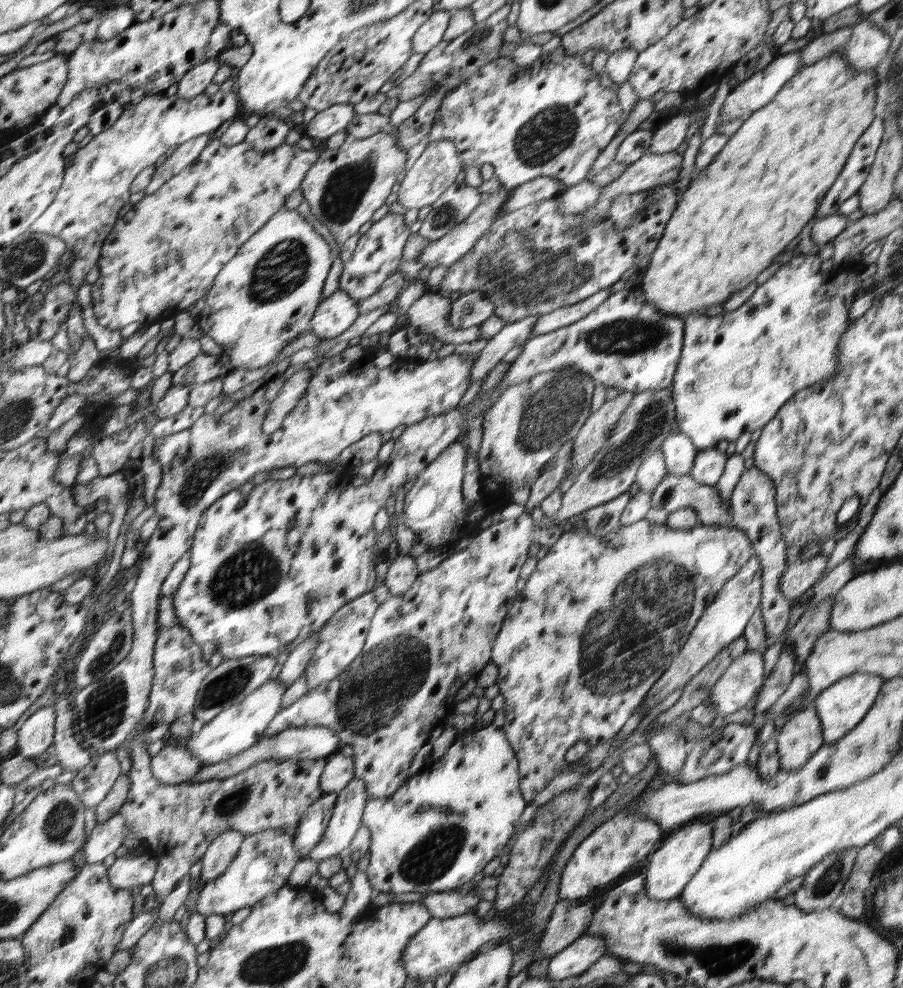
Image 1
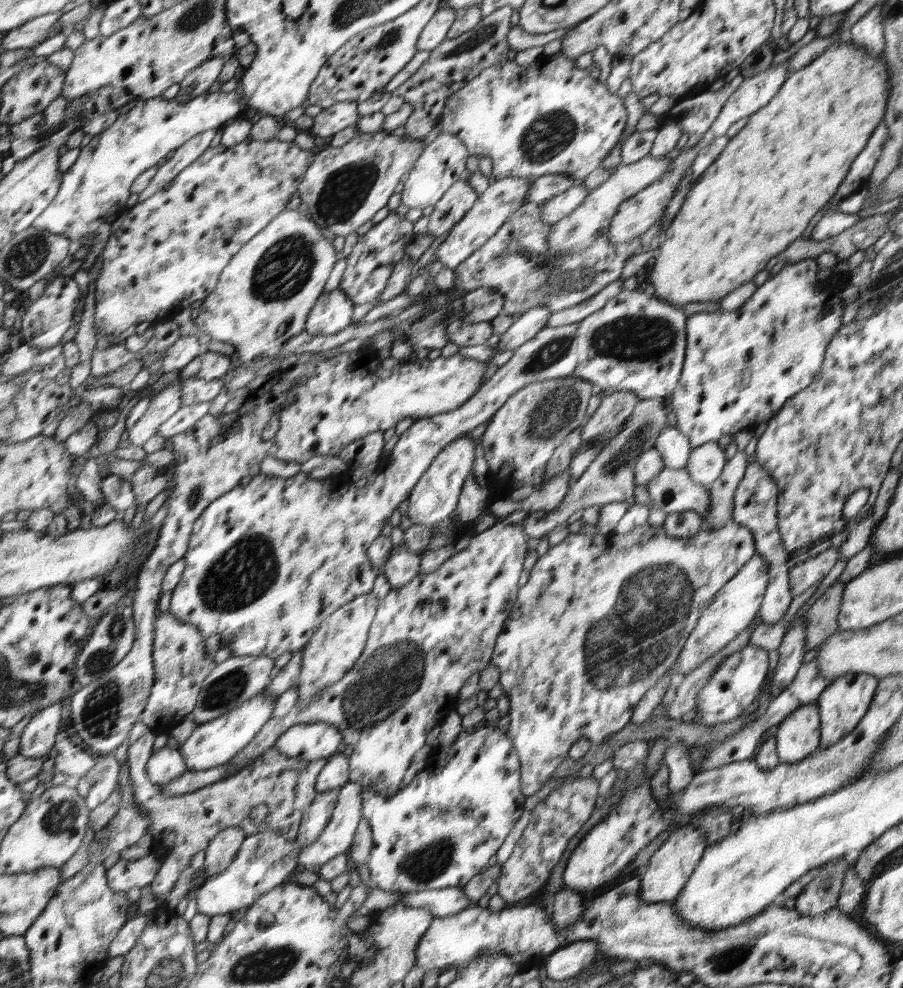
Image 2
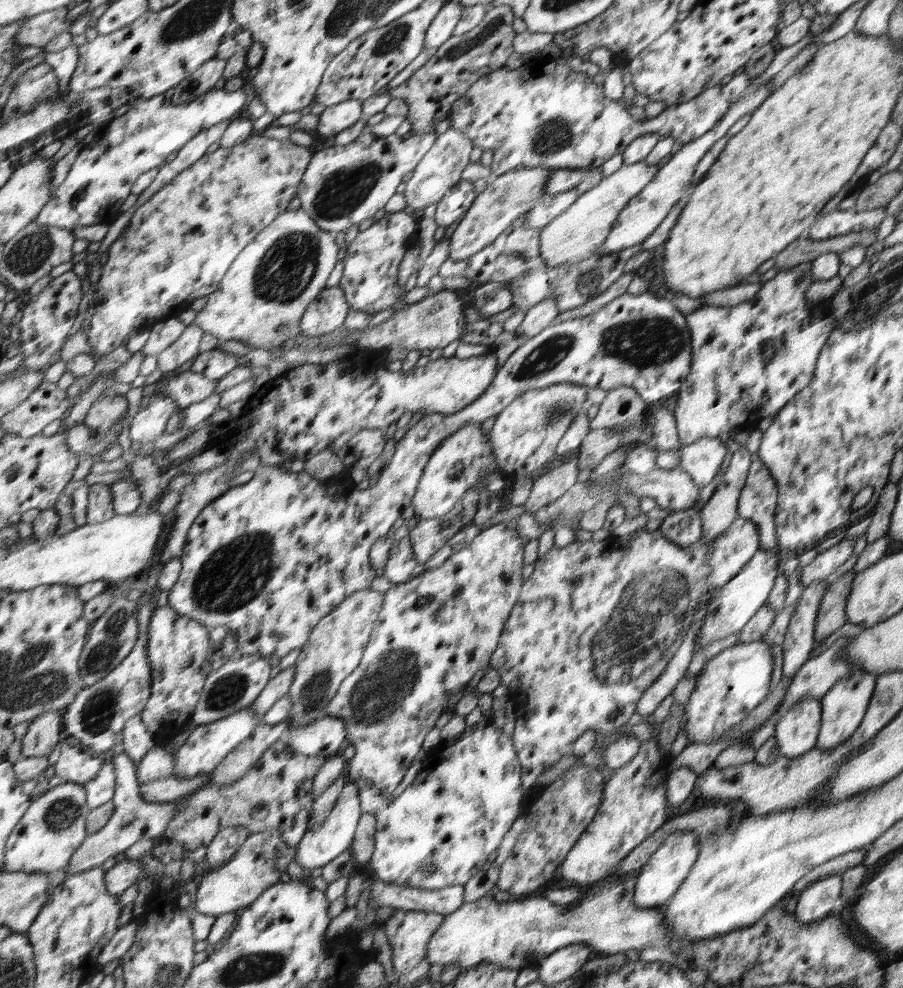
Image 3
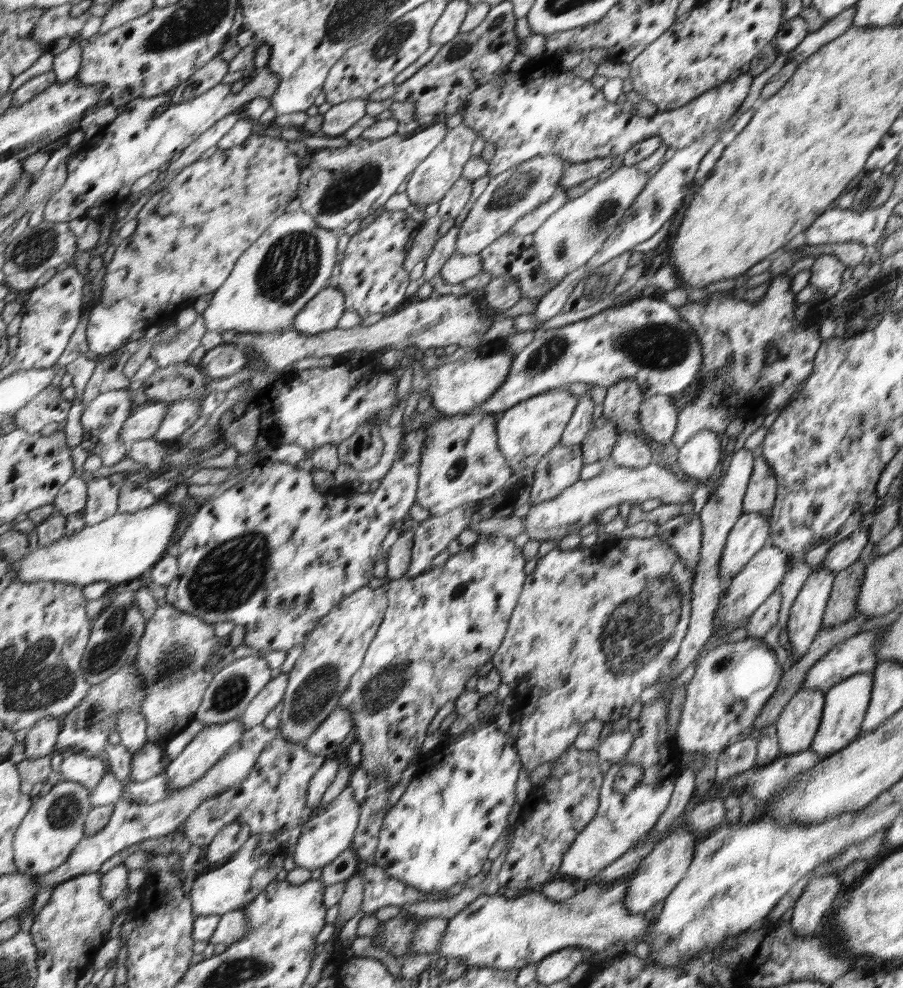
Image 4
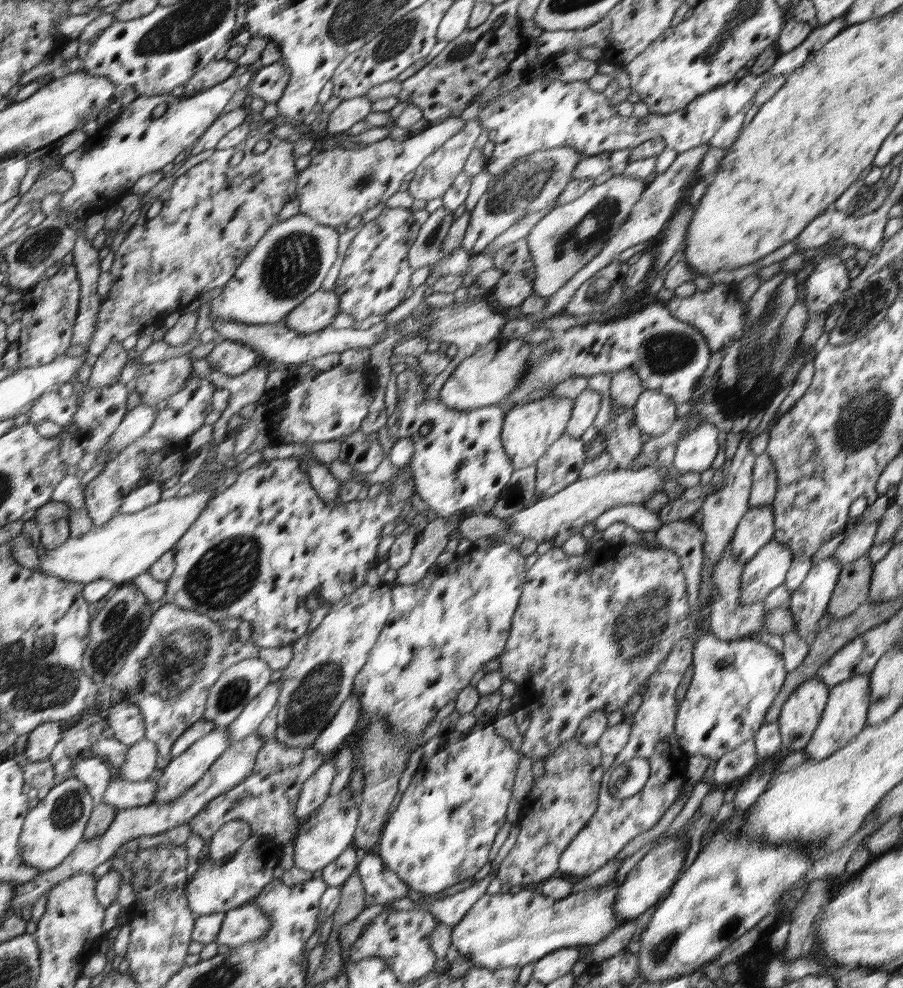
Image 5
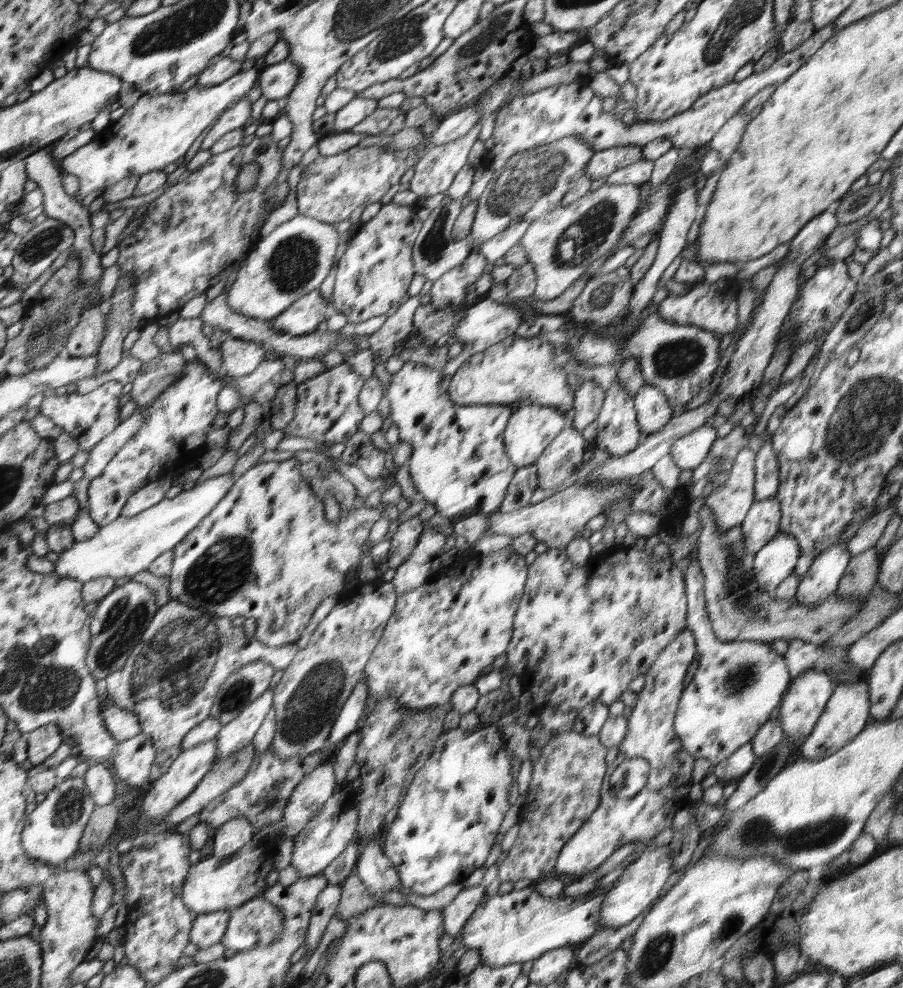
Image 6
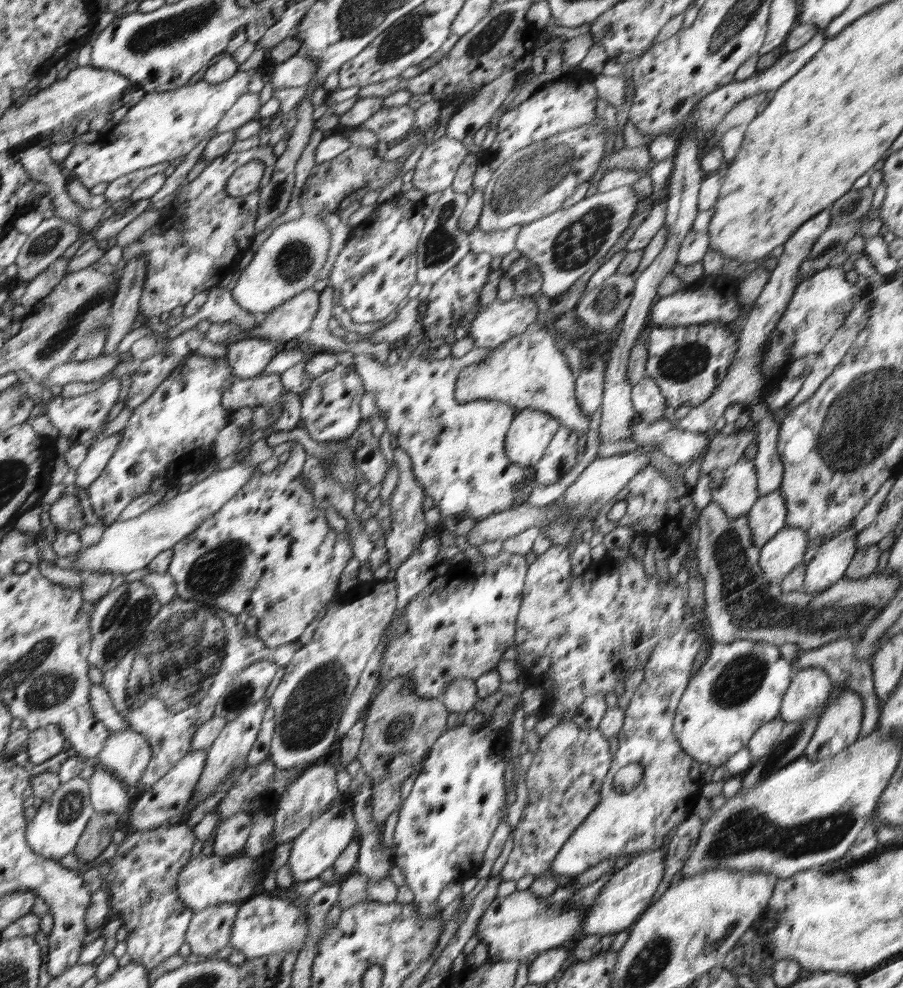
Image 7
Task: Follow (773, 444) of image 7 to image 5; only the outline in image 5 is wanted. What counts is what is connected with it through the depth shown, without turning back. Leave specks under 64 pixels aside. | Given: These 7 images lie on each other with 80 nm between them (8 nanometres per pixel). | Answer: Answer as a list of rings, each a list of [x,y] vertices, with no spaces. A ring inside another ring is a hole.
[[[764,451],[764,453],[755,458],[751,491],[748,499],[749,508],[772,504],[772,501],[775,499],[776,491],[776,468],[769,454]]]

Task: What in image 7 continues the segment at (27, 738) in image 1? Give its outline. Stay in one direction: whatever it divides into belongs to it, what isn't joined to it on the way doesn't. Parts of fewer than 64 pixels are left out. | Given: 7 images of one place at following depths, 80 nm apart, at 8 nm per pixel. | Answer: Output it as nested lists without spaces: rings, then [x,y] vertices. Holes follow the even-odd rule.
[[[50,725],[34,731],[27,743],[30,760],[36,766],[45,764],[69,747],[69,740],[61,725]]]

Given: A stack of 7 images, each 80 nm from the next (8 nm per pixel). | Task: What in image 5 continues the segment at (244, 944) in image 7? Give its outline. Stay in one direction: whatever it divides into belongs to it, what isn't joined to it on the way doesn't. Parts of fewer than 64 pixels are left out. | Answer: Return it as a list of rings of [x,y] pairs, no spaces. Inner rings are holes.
[[[251,901],[228,913],[216,942],[226,944],[233,951],[243,944],[263,937],[271,924],[270,917],[266,917],[262,909]]]

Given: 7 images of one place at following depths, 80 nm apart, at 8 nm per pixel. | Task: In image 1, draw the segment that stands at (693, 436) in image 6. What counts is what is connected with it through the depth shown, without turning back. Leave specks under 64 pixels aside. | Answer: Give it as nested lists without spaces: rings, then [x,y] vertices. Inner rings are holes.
[[[715,448],[698,451],[690,476],[700,484],[713,485],[718,482],[725,469],[728,455]]]

